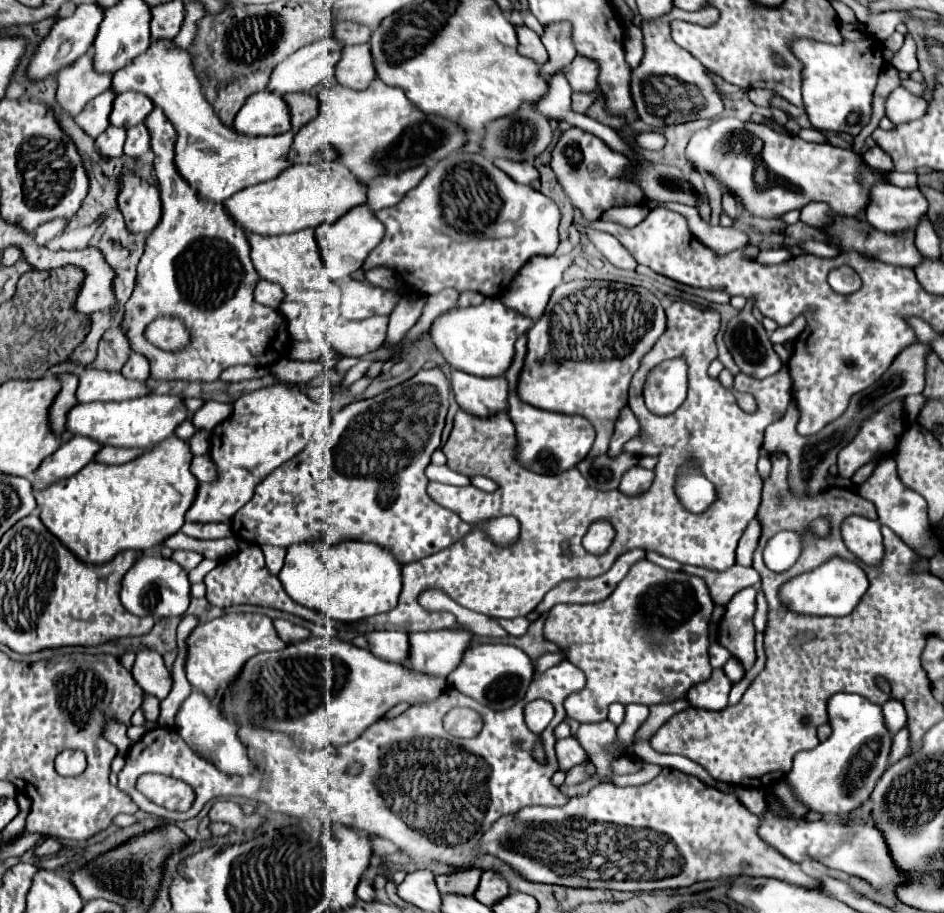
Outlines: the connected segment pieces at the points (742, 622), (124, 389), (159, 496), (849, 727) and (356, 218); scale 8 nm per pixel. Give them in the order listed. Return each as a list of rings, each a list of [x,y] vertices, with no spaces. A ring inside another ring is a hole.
[[[746,588],[734,594],[734,598],[726,604],[726,614],[720,620],[717,640],[744,666],[748,672],[756,662],[754,650],[754,606],[756,606],[756,590]]]
[[[71,362],[57,364],[50,368],[53,375],[62,372],[72,372],[80,376],[80,384],[76,390],[76,400],[80,402],[120,402],[120,400],[132,400],[138,396],[144,396],[148,390],[142,382],[126,380],[118,372],[106,372],[106,370],[86,370],[83,365]]]
[[[170,436],[162,440],[158,446],[146,450],[144,454],[140,454],[138,458],[126,464],[106,466],[106,464],[90,462],[74,476],[58,480],[56,484],[36,494],[36,502],[42,510],[40,518],[44,526],[64,542],[64,546],[68,546],[80,560],[90,564],[108,562],[122,550],[146,552],[162,544],[170,534],[178,532],[186,522],[184,520],[186,512],[194,504],[198,492],[198,480],[190,472],[190,460],[192,460],[190,446],[178,436]]]
[[[834,694],[828,700],[832,736],[808,752],[794,756],[794,766],[786,784],[794,790],[800,804],[822,816],[848,814],[862,806],[874,790],[878,778],[888,768],[892,734],[882,720],[882,708],[860,694]]]
[[[364,202],[364,204],[348,210],[334,224],[318,226],[316,240],[318,240],[320,254],[322,254],[326,268],[332,270],[332,274],[336,274],[336,276],[348,276],[348,274],[356,272],[358,268],[362,268],[362,264],[368,258],[368,254],[372,252],[372,248],[376,248],[380,244],[384,232],[386,232],[384,224],[378,220],[376,212],[368,206],[368,202]]]

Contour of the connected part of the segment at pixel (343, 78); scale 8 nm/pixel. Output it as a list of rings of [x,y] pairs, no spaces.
[[[368,44],[344,46],[342,58],[336,64],[338,84],[352,90],[364,90],[374,78],[376,78],[376,72],[370,58],[370,46]]]

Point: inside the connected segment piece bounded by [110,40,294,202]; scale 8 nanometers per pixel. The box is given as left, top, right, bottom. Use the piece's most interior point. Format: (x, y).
(215, 160)

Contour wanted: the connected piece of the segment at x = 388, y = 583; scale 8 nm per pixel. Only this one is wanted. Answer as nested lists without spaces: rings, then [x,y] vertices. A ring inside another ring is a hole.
[[[324,540],[314,542],[298,542],[288,548],[286,562],[278,572],[282,586],[286,586],[290,598],[298,604],[324,612],[328,618],[338,622],[358,622],[366,616],[374,616],[380,612],[388,612],[396,606],[400,586],[402,586],[402,572],[398,560],[380,544],[374,542],[360,542],[360,540],[342,540],[336,546],[328,546]]]

